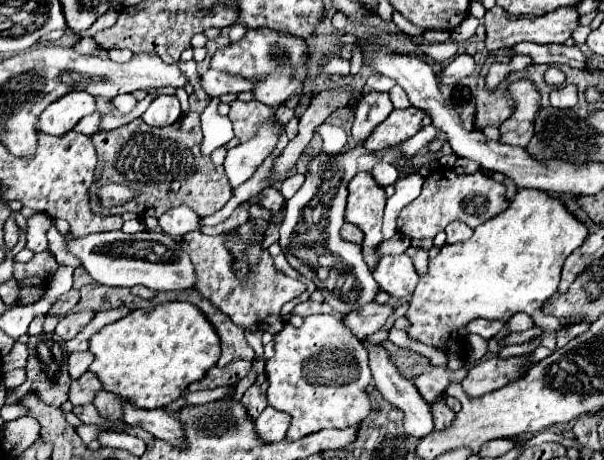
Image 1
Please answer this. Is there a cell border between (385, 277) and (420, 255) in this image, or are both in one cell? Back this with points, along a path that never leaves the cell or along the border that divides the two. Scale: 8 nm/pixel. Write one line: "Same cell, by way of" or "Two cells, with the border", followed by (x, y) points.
Two cells, with the border (405, 253), (411, 258), (411, 261), (413, 261), (414, 268), (417, 270), (417, 273), (420, 276)

